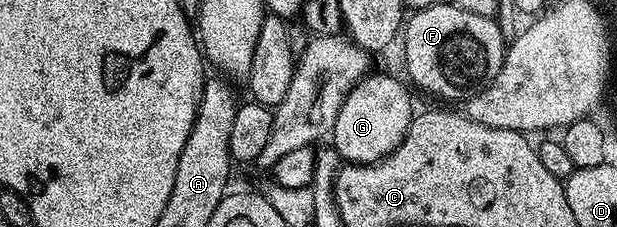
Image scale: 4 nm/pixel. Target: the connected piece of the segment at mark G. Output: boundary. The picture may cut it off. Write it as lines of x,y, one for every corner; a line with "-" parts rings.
374,71
347,94
331,133
333,148
350,164
374,164
391,154
403,142
415,115
409,92
393,76

